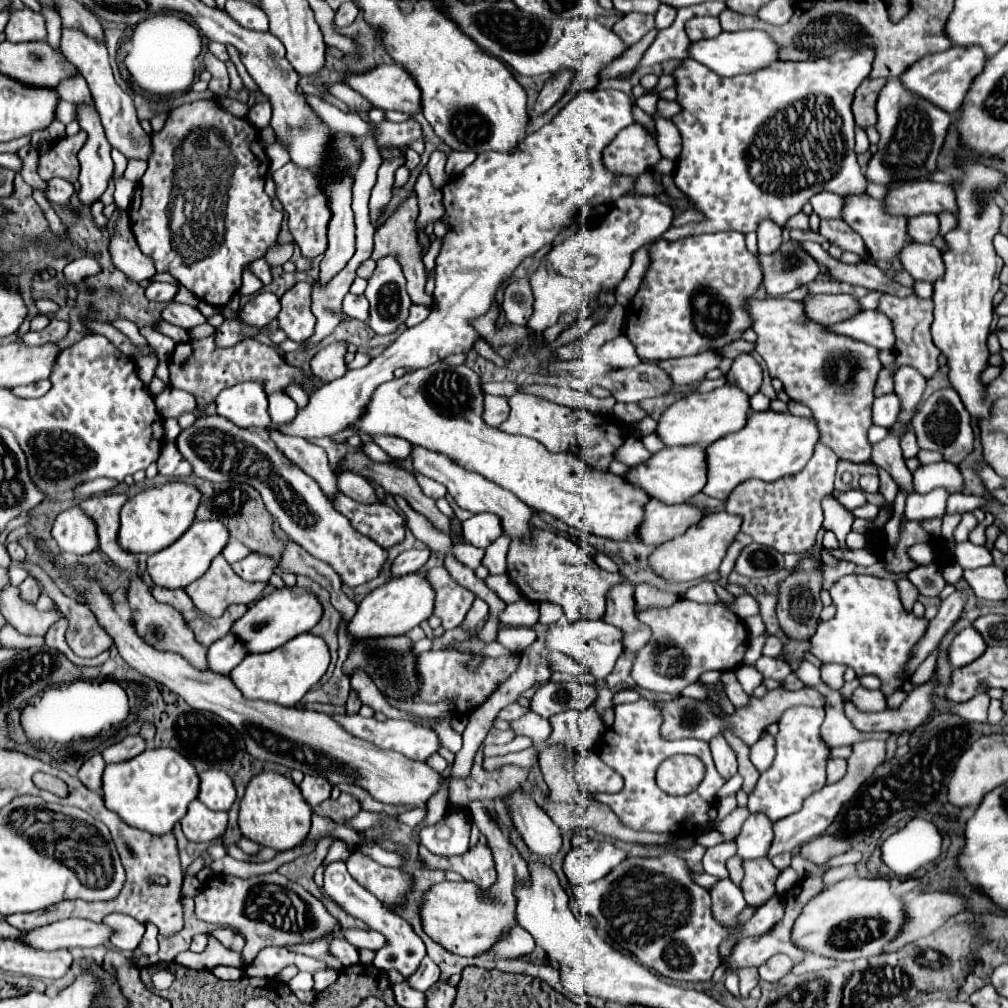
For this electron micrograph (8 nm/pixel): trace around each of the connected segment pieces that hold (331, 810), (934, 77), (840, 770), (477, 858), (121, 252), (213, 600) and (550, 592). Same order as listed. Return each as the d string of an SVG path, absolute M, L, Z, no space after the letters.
M340 794L338 800L328 798L318 808L312 808L312 812L318 814L318 816L326 816L334 822L346 822L360 812L360 804L350 794Z
M952 46L952 48L944 50L944 52L924 56L916 64L912 64L900 76L900 80L910 92L916 92L922 98L934 102L938 108L954 114L960 108L970 84L974 82L974 78L984 70L984 64L986 64L986 54L984 54L984 50L980 46L972 46L972 48L970 46L968 48Z
M842 758L830 760L826 772L828 772L828 782L838 782L838 780L842 780L844 774L846 774L846 760L842 760Z
M420 846L418 854L422 854L422 862L428 870L454 870L462 874L466 880L478 884L482 890L488 890L496 884L496 870L494 870L494 858L490 854L488 846L476 846L468 850L462 856L454 858L442 858L426 852L424 846Z
M120 210L120 218L116 220L114 232L110 232L110 248L108 250L110 250L112 264L120 272L124 272L128 280L142 282L156 274L152 258L146 256L134 240L126 210Z
M220 554L218 558L214 558L210 570L184 590L198 610L212 618L218 618L232 604L256 602L266 586L268 584L262 582L252 584L242 580L238 574L234 574L230 564Z
M534 526L534 542L512 542L508 550L508 576L532 602L552 602L562 606L568 622L580 618L598 620L604 616L606 592L622 580L620 574L600 570L572 540Z

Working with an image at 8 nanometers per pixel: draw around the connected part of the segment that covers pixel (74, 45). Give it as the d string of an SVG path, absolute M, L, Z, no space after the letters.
M62 26L62 38L60 38L60 50L64 52L64 56L68 56L74 64L80 66L80 72L84 76L84 80L88 82L88 88L92 92L92 100L96 104L96 110L100 114L104 132L108 142L118 148L126 158L134 158L134 160L144 160L148 162L148 156L152 152L152 140L150 134L146 134L136 118L136 110L132 104L130 94L126 94L114 80L112 76L112 68L108 62L108 50L102 42L96 42L96 38L90 40L88 34L82 34L80 30L74 28L66 28Z

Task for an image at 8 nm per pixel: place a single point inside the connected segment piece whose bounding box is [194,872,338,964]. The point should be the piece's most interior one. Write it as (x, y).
(268, 910)

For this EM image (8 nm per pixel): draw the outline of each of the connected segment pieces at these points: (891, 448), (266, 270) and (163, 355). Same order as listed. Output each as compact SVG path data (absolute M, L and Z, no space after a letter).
M888 428L888 430L890 430L890 434L882 442L872 446L870 460L876 466L884 468L896 480L898 486L902 486L906 492L912 492L912 474L910 474L910 470L906 468L906 464L902 460L900 436L892 428Z
M264 258L252 262L252 264L250 264L250 270L252 270L254 276L258 276L258 278L262 280L262 284L272 282L272 268L270 268L270 264L268 264Z
M143 327L140 333L146 342L154 349L160 360L167 360L173 353L176 343L170 337L153 330L151 327Z

